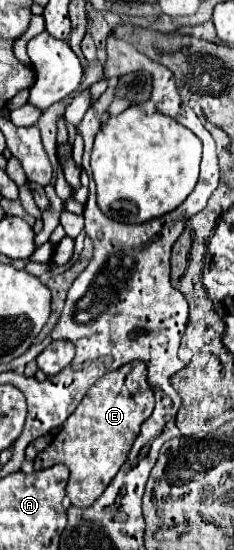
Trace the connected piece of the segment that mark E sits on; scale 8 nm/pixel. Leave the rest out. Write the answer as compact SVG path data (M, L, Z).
M129 362L99 378L75 412L65 420L53 442L37 454L35 470L43 470L59 462L69 468L71 478L67 483L66 495L71 506L91 506L127 460L141 424L151 416L155 406L155 396L147 384L145 372L147 368L143 362Z

